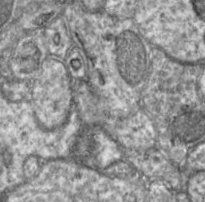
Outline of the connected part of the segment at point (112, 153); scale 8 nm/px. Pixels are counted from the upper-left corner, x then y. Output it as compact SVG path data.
M86 127L91 137L91 153L88 159L80 161L90 168L103 171L113 163L123 160L124 154L119 144L99 127Z

